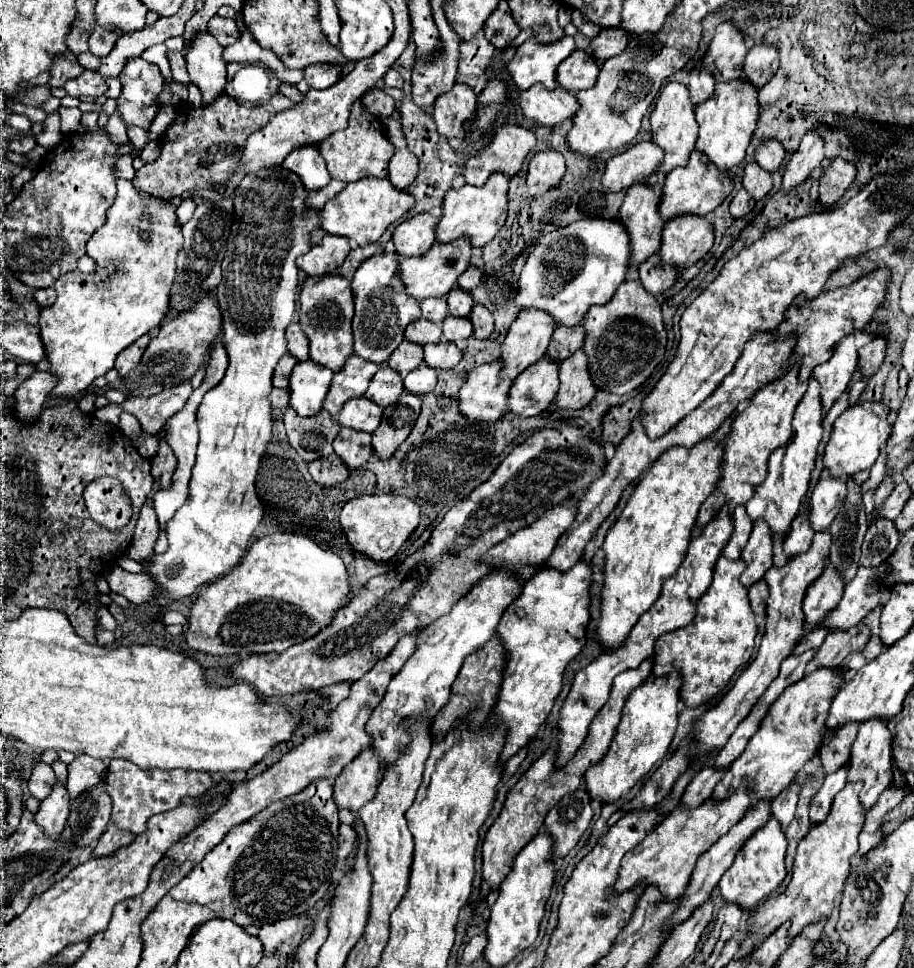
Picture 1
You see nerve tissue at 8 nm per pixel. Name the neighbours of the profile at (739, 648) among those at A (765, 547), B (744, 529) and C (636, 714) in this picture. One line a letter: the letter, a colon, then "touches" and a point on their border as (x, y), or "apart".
A: touches (741, 573)
B: touches (729, 559)
C: touches (681, 682)

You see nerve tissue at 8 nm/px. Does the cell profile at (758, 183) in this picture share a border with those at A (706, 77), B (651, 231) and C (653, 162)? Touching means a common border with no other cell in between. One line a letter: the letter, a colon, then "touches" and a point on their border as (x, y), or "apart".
A: apart
B: apart
C: apart

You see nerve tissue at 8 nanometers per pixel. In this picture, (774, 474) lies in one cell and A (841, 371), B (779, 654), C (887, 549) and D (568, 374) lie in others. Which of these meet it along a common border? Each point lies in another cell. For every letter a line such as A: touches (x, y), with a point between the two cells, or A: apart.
A: touches (819, 394)
B: touches (793, 519)
C: apart
D: apart

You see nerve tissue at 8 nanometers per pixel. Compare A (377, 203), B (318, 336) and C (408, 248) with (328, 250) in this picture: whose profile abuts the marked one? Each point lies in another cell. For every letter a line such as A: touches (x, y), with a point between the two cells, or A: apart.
A: touches (337, 235)
B: touches (322, 275)
C: apart

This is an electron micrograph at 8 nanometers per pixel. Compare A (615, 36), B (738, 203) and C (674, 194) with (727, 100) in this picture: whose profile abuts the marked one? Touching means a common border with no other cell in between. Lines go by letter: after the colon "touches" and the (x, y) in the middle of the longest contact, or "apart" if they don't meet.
A: apart
B: apart
C: touches (712, 161)

